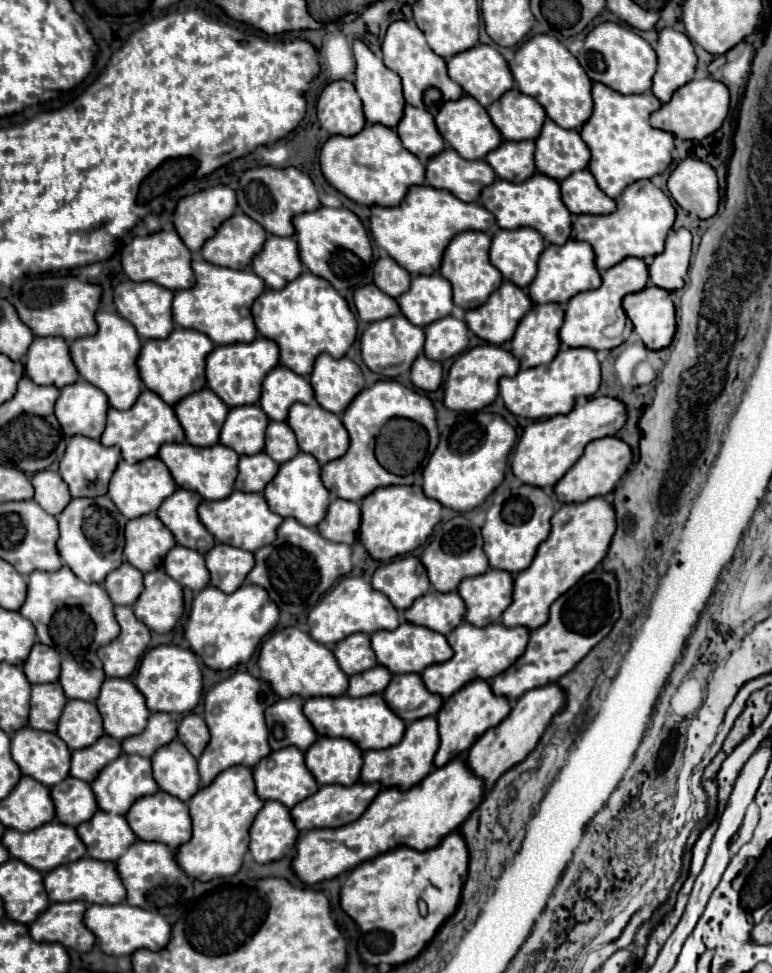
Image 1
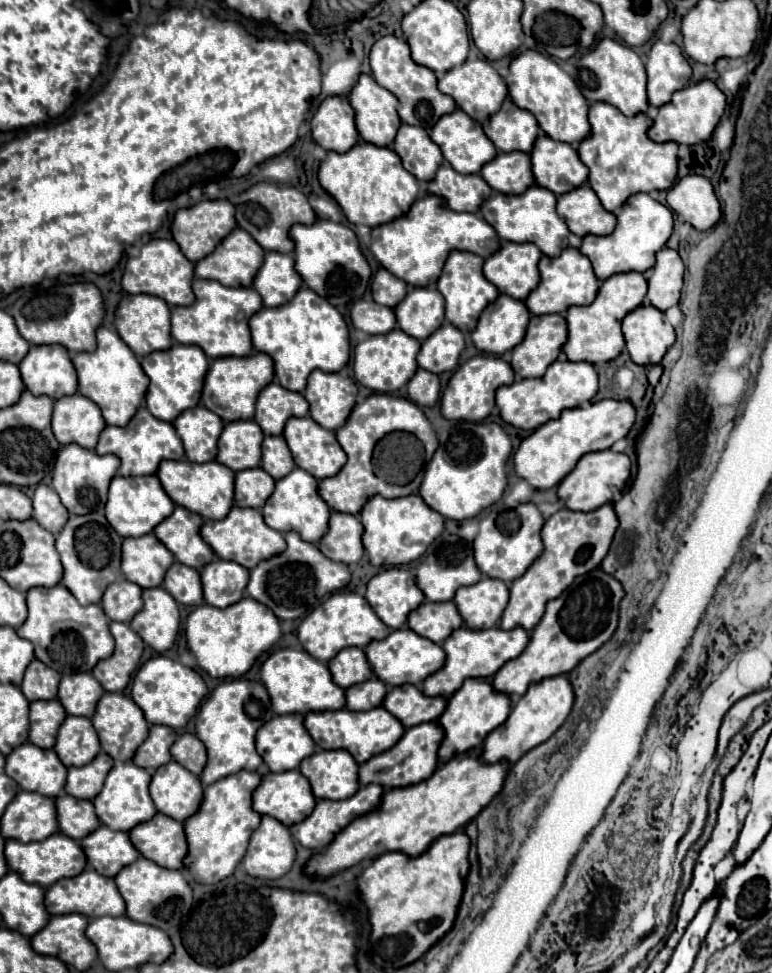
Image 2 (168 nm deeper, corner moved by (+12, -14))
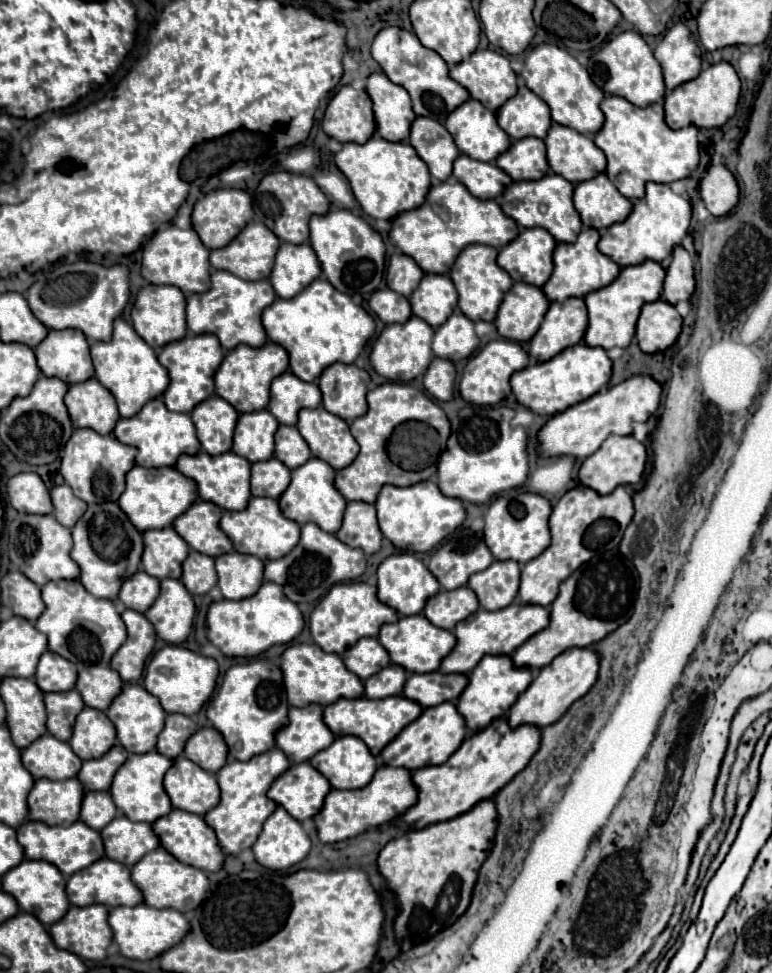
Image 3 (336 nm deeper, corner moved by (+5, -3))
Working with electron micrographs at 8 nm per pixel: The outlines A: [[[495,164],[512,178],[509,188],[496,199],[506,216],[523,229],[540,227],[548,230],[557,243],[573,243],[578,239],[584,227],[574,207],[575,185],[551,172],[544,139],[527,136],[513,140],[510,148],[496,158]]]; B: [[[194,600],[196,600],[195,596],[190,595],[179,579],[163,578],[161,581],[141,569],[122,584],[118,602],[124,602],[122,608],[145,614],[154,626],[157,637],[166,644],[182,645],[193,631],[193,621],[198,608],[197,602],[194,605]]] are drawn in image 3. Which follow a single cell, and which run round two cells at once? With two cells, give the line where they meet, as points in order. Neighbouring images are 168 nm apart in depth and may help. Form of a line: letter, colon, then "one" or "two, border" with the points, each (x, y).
A: two, border (550, 172), (534, 180), (512, 181)
B: two, border (161, 581), (157, 597), (145, 613)

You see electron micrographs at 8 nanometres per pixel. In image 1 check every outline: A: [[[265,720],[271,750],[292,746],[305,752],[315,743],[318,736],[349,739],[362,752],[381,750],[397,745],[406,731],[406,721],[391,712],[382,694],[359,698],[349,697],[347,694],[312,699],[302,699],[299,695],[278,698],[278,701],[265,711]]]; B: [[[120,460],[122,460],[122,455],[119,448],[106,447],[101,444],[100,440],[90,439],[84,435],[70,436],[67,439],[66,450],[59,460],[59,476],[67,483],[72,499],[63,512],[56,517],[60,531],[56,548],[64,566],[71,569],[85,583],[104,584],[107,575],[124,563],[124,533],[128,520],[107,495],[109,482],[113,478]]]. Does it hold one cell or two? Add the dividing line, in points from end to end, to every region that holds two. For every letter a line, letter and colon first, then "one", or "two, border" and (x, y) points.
A: two, border (306, 699), (302, 710), (304, 716), (318, 735)
B: two, border (106, 494), (89, 497), (72, 498)

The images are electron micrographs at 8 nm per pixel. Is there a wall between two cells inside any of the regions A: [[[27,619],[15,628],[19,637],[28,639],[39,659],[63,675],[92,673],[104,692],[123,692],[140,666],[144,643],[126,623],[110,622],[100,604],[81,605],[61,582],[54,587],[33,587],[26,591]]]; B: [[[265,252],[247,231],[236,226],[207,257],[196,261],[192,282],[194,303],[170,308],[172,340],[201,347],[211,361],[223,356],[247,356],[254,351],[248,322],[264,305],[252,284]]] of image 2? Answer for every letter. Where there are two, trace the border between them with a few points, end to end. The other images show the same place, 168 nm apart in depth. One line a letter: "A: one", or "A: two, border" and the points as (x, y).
A: two, border (110, 622), (108, 628), (114, 647), (107, 658), (99, 660), (92, 667), (91, 672)
B: two, border (195, 277), (218, 280), (227, 286), (252, 286)

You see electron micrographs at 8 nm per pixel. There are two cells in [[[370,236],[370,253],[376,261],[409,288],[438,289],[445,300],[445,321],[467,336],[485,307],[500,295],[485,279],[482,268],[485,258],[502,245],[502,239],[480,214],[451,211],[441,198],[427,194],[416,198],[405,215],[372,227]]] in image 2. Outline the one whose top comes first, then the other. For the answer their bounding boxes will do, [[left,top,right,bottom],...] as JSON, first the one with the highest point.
[[370,194,502,288],[436,251,500,336]]

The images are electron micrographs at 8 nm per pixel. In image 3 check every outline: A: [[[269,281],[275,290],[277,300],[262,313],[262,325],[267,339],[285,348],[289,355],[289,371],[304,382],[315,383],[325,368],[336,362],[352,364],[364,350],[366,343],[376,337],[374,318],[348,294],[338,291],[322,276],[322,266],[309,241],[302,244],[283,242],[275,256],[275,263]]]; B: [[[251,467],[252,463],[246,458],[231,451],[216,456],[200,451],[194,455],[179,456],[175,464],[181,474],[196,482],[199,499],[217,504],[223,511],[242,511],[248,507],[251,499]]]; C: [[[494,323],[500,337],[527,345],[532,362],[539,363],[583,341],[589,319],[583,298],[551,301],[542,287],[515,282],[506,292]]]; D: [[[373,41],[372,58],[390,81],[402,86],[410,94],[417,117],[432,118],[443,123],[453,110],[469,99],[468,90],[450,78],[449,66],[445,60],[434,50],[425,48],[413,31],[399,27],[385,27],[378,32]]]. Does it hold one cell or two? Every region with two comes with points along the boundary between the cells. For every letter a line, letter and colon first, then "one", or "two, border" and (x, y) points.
A: two, border (321, 276), (316, 277), (292, 297), (277, 298)
B: one
C: two, border (551, 301), (543, 315), (541, 324), (527, 345)
D: one

